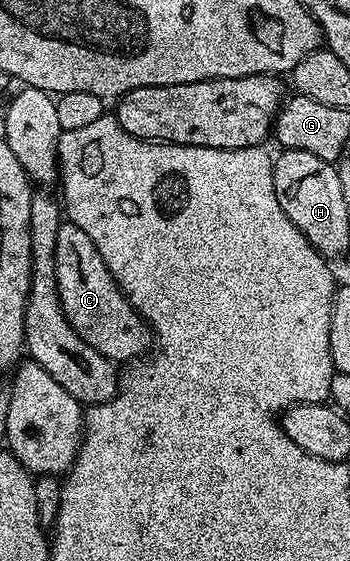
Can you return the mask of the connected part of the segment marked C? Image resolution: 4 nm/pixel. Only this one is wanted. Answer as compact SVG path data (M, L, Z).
M68 219L62 220L59 239L55 239L55 279L66 319L79 339L95 347L99 355L114 363L132 363L150 348L149 326L131 307L107 263L103 263L103 255L99 255L95 243Z

